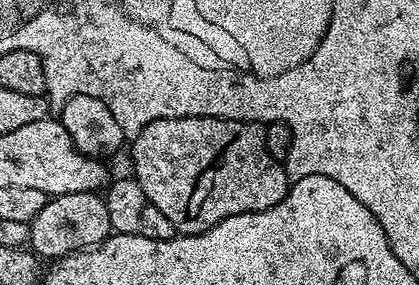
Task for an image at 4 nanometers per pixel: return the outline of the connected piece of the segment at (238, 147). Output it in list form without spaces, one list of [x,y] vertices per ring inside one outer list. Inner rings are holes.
[[[159,118],[148,122],[131,142],[131,173],[142,184],[148,204],[169,218],[177,235],[201,234],[230,216],[269,210],[288,194],[288,173],[270,156],[264,126],[258,122],[240,122],[236,118]]]

